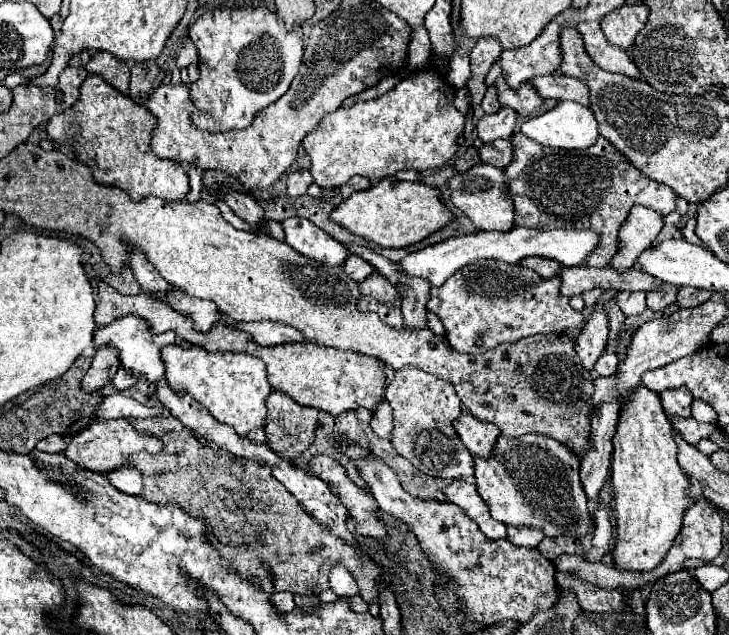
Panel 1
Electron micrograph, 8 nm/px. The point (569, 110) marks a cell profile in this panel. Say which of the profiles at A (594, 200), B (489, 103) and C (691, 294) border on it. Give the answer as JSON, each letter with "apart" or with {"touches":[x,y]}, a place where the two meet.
{"A":{"touches":[557,149]},"B":"apart","C":"apart"}

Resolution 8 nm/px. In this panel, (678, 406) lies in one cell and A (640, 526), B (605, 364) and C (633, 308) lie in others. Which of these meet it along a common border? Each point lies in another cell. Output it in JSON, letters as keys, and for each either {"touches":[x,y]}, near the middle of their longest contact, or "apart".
{"A":{"touches":[663,407]},"B":"apart","C":"apart"}

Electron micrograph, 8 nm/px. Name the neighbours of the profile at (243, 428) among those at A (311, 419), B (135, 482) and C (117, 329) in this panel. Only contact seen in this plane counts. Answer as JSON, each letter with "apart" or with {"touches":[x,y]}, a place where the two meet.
{"A":{"touches":[267,408]},"B":"apart","C":{"touches":[161,357]}}

